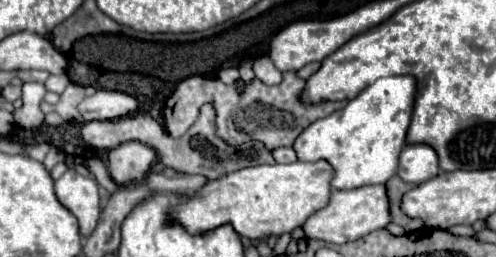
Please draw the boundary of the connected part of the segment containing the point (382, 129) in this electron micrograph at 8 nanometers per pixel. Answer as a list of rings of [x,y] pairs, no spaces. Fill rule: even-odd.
[[[392,75],[374,81],[372,85],[362,89],[354,99],[350,99],[344,109],[314,121],[308,129],[304,129],[304,133],[300,133],[300,137],[294,143],[298,159],[300,161],[326,159],[336,173],[336,177],[332,179],[334,189],[356,189],[362,185],[386,183],[396,173],[398,155],[406,145],[406,131],[414,109],[414,95],[416,95],[416,79],[412,75]]]

